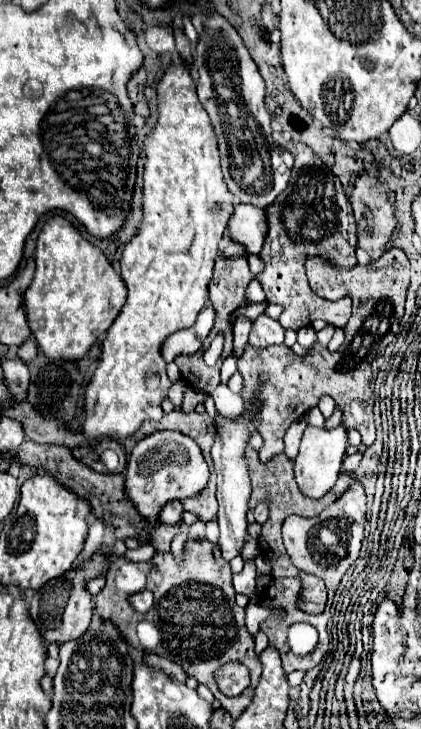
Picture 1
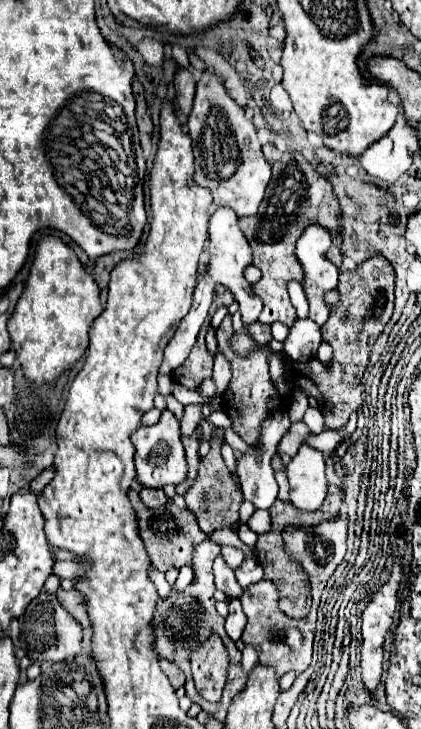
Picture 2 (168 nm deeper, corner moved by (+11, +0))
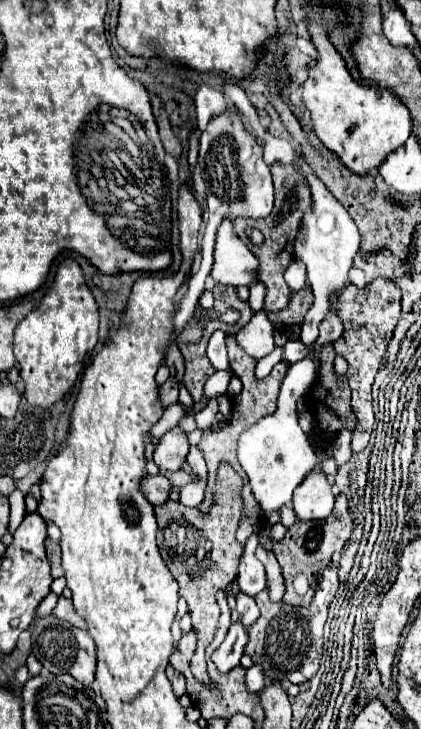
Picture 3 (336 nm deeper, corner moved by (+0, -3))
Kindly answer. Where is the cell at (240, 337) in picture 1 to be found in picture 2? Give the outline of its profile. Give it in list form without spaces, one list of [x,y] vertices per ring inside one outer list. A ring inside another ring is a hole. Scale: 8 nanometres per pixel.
[[[222,350],[216,352],[214,356],[214,374],[212,378],[216,380],[216,394],[224,394],[226,388],[228,388],[228,382],[230,382],[230,364],[226,360],[226,356],[222,354]]]

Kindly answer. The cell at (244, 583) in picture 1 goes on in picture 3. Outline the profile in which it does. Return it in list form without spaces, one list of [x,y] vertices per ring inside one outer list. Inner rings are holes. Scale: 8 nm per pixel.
[[[239,621],[231,625],[225,641],[219,645],[219,649],[213,653],[213,663],[221,673],[229,673],[239,665],[239,659],[243,657],[243,647],[247,645],[247,631],[239,627]]]

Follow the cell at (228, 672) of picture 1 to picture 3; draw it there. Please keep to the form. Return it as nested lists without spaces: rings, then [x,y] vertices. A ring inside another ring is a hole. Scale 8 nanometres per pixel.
[[[219,467],[217,485],[215,485],[215,497],[217,499],[215,499],[215,505],[213,505],[209,515],[203,515],[201,511],[185,507],[177,501],[165,501],[163,505],[155,507],[155,515],[157,515],[157,523],[159,523],[157,545],[159,545],[163,561],[167,563],[175,581],[179,583],[179,595],[187,599],[189,613],[191,613],[191,623],[193,623],[193,629],[197,633],[197,649],[195,649],[195,655],[191,657],[191,671],[193,671],[195,679],[201,681],[201,683],[209,683],[209,675],[207,675],[207,669],[205,669],[207,667],[205,647],[213,639],[215,627],[217,627],[217,621],[219,621],[219,605],[217,605],[215,595],[217,595],[217,591],[227,589],[227,585],[237,577],[237,565],[239,565],[239,559],[243,555],[243,545],[235,537],[237,525],[239,525],[239,519],[241,519],[241,511],[243,511],[243,503],[241,503],[239,493],[241,493],[241,477],[231,467]]]

